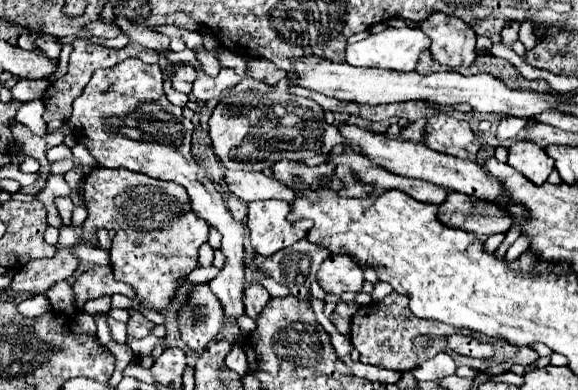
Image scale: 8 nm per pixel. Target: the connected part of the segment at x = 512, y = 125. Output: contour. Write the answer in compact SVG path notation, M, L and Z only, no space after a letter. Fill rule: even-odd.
M513 116L503 118L503 120L499 122L499 126L497 126L497 140L503 142L503 140L515 138L525 124L527 124L527 120L523 120L523 118L513 118Z

